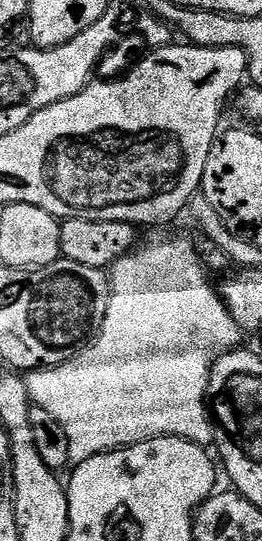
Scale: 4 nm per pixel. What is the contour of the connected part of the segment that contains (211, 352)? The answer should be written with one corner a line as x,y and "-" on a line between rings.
188,238
179,239
182,240
169,240
166,244
149,244
146,248
138,247
127,253
123,259
116,260
109,276
107,318
103,318
100,332
93,337
88,346
82,348
67,362
56,364
54,368
37,368
24,377
23,388
28,399
30,396
30,401
33,404
43,406
43,410
48,410
62,424
63,430
67,430
67,443
71,446
71,461
74,465
83,463
87,458
95,458
104,452
113,452
117,448
126,448
131,444
143,442
145,439
154,439
156,436
178,436
202,446
214,443
215,425
207,407
209,375
213,369
213,363
224,352
231,352
235,348
242,347
243,330
237,325
235,318
221,301
220,291
215,287
215,284
209,281
211,279
210,273
206,271
199,257
196,256
191,240

